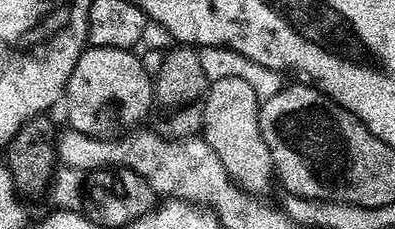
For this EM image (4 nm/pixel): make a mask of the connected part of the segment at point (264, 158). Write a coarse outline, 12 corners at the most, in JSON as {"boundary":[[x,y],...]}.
{"boundary":[[242,78],[210,81],[202,135],[234,184],[275,176],[260,103]]}

